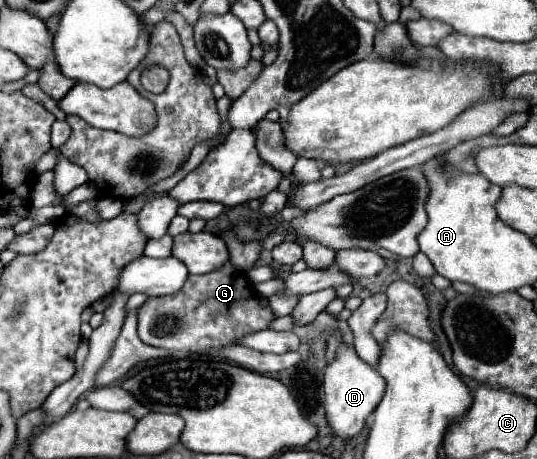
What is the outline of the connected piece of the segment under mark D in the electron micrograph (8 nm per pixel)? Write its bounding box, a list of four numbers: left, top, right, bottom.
[324,344,384,440]

